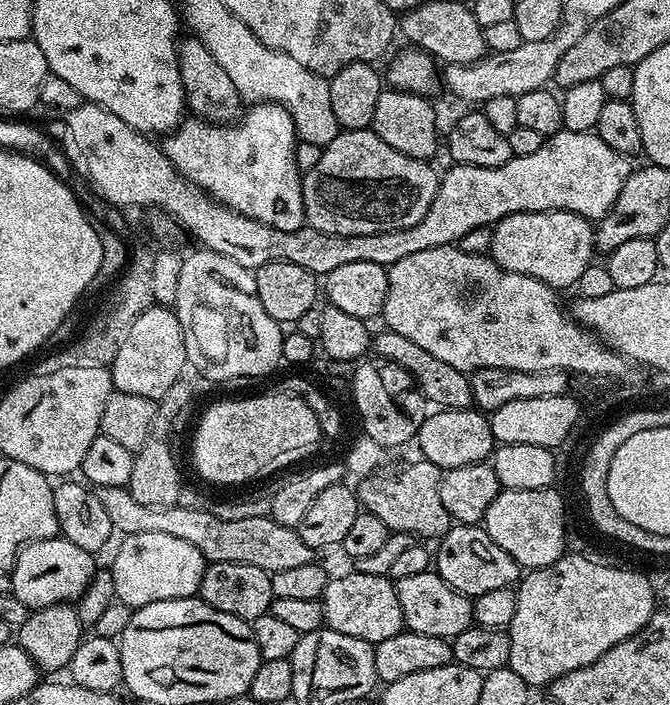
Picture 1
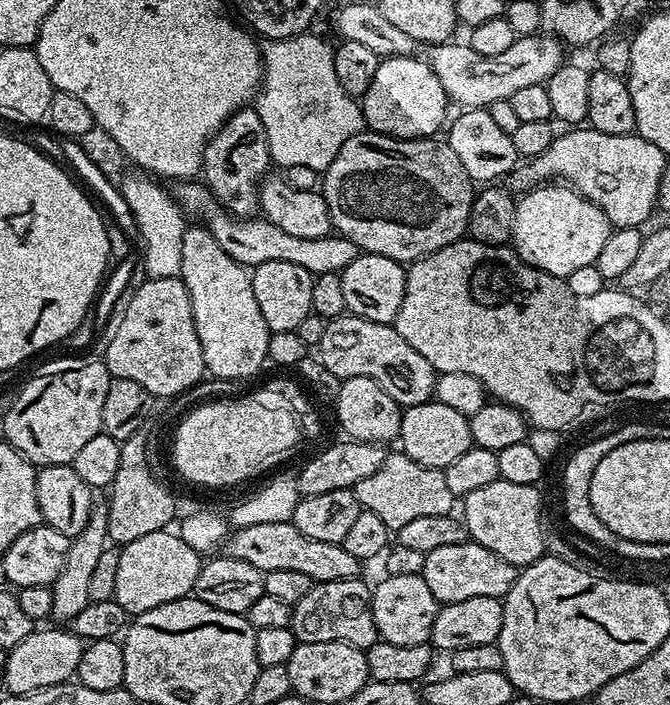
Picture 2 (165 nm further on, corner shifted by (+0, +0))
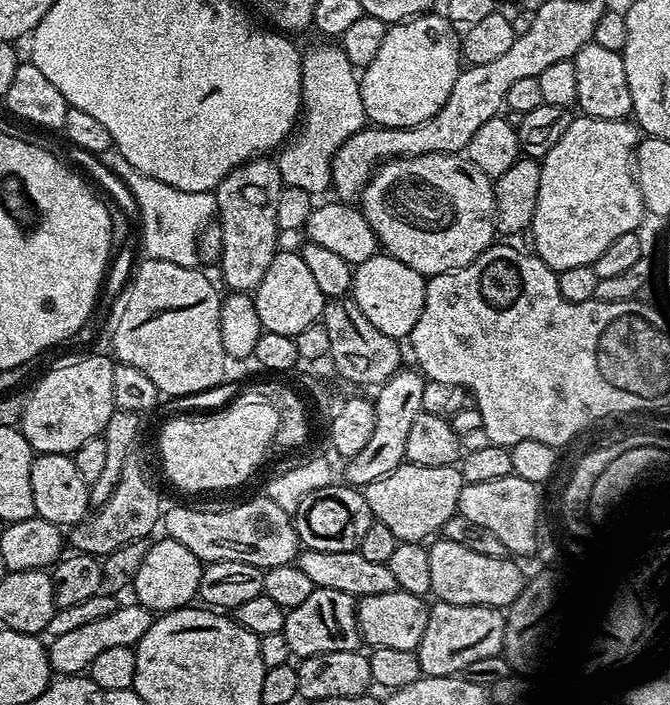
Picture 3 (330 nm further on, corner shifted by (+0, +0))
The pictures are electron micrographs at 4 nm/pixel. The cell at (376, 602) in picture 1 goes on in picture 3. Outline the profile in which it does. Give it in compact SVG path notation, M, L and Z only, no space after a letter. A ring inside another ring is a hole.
M313 587L312 592L306 594L296 606L285 611L282 635L289 653L293 657L303 658L334 650L357 651L361 638L350 611L353 604L353 597L338 590Z

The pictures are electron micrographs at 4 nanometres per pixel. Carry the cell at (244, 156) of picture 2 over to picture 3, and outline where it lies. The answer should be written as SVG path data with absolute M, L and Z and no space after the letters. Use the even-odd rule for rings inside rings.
M253 158L230 170L214 190L216 216L222 234L218 253L220 276L232 292L251 293L260 284L260 276L276 256L276 203L282 183L272 158Z

